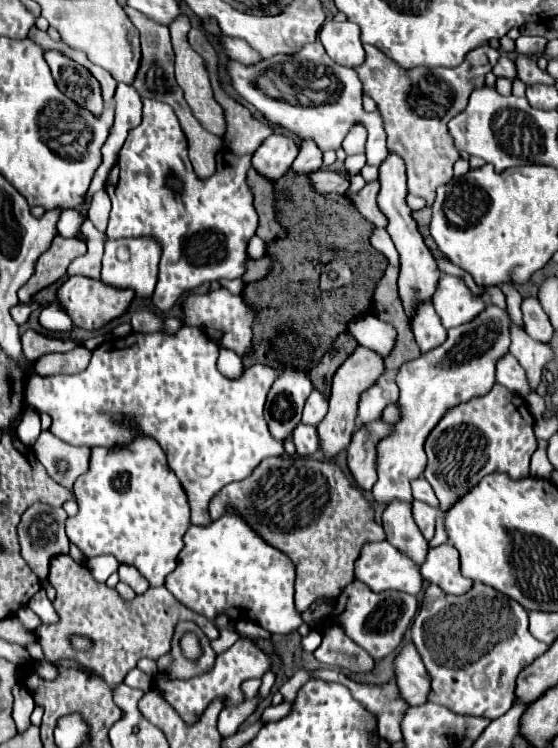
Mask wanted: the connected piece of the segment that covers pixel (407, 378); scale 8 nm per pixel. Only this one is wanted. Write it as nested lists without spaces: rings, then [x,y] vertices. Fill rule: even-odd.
[[[489,304],[475,320],[453,328],[441,346],[421,354],[415,360],[405,362],[399,368],[395,376],[395,382],[401,390],[401,396],[397,400],[399,420],[391,426],[391,434],[375,444],[377,482],[371,490],[375,504],[387,506],[391,504],[391,500],[413,500],[409,480],[419,478],[425,470],[427,458],[423,444],[427,436],[451,408],[467,400],[485,396],[491,390],[491,386],[495,384],[495,362],[499,356],[507,354],[509,344],[509,316],[495,304]]]

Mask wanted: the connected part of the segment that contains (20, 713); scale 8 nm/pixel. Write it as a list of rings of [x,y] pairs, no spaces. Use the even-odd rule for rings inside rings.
[[[15,684],[13,696],[15,696],[15,704],[13,704],[13,720],[15,720],[15,724],[17,724],[17,730],[23,732],[25,728],[31,726],[29,716],[31,716],[33,708],[35,708],[35,702],[33,702],[31,694],[29,694],[21,684]]]

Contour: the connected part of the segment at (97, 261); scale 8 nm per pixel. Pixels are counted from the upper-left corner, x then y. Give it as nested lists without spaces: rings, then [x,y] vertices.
[[[85,220],[85,234],[89,236],[89,250],[87,250],[85,256],[73,260],[73,264],[67,270],[67,276],[77,276],[79,274],[79,276],[87,276],[91,280],[99,280],[105,234],[97,232],[97,228],[91,224],[91,220]]]

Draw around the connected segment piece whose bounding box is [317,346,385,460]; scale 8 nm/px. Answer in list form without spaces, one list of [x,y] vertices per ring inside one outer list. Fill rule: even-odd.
[[[357,346],[355,352],[339,366],[339,370],[333,376],[333,384],[331,384],[331,396],[329,396],[329,412],[327,416],[321,420],[321,424],[317,426],[319,432],[319,452],[323,454],[323,458],[331,460],[335,458],[341,450],[347,448],[351,434],[355,432],[355,418],[357,418],[357,402],[359,396],[371,388],[375,384],[375,380],[385,372],[383,368],[383,358],[367,348]]]

